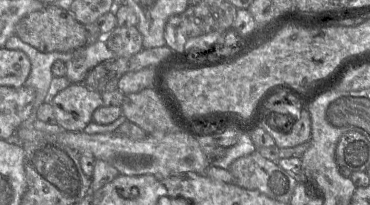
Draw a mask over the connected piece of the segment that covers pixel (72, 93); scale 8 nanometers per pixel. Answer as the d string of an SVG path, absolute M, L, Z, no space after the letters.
M71 83L59 92L51 105L56 123L66 131L82 132L93 121L94 111L103 106L101 93L84 83Z

